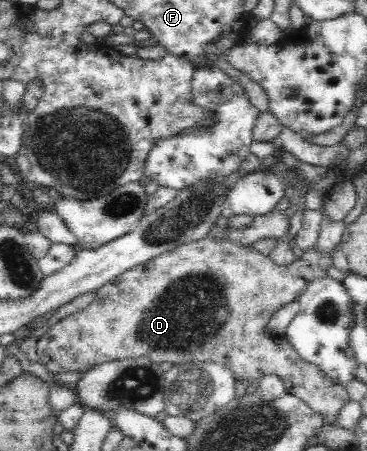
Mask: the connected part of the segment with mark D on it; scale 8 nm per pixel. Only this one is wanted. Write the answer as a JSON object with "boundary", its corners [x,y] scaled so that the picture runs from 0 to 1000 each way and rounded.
{"boundary":[[[572,528],[518,534],[463,557],[431,561],[259,643],[248,672],[169,705],[104,747],[101,803],[142,829],[188,823],[234,827],[283,803],[387,792],[431,809],[583,803],[616,812],[638,849],[654,845],[670,860],[706,849],[719,834],[752,831],[774,847],[779,871],[831,889],[888,938],[910,942],[921,911],[951,889],[937,856],[888,836],[861,809],[823,798],[790,758],[747,743],[728,727],[757,685],[807,667],[845,625],[888,612],[888,601],[905,590],[905,572],[883,568],[864,548],[831,557],[820,574],[801,576],[790,588],[757,590],[736,568],[698,559],[687,545],[629,543],[610,532],[589,537]]]}

